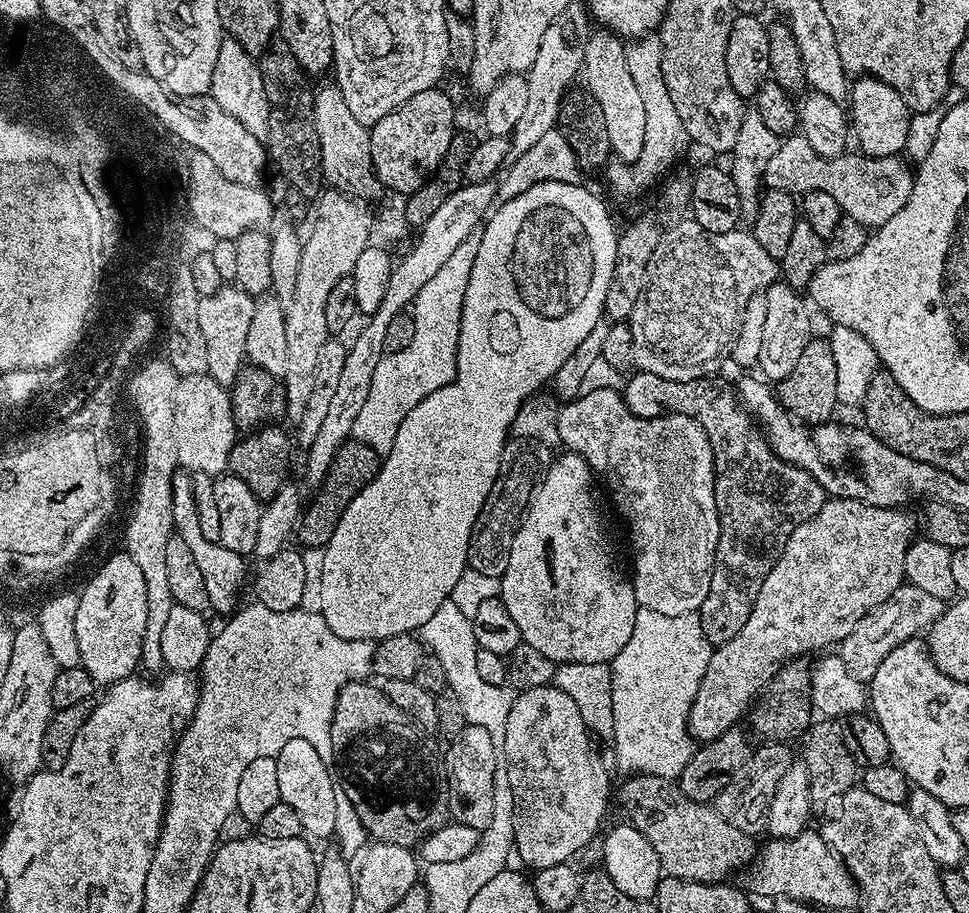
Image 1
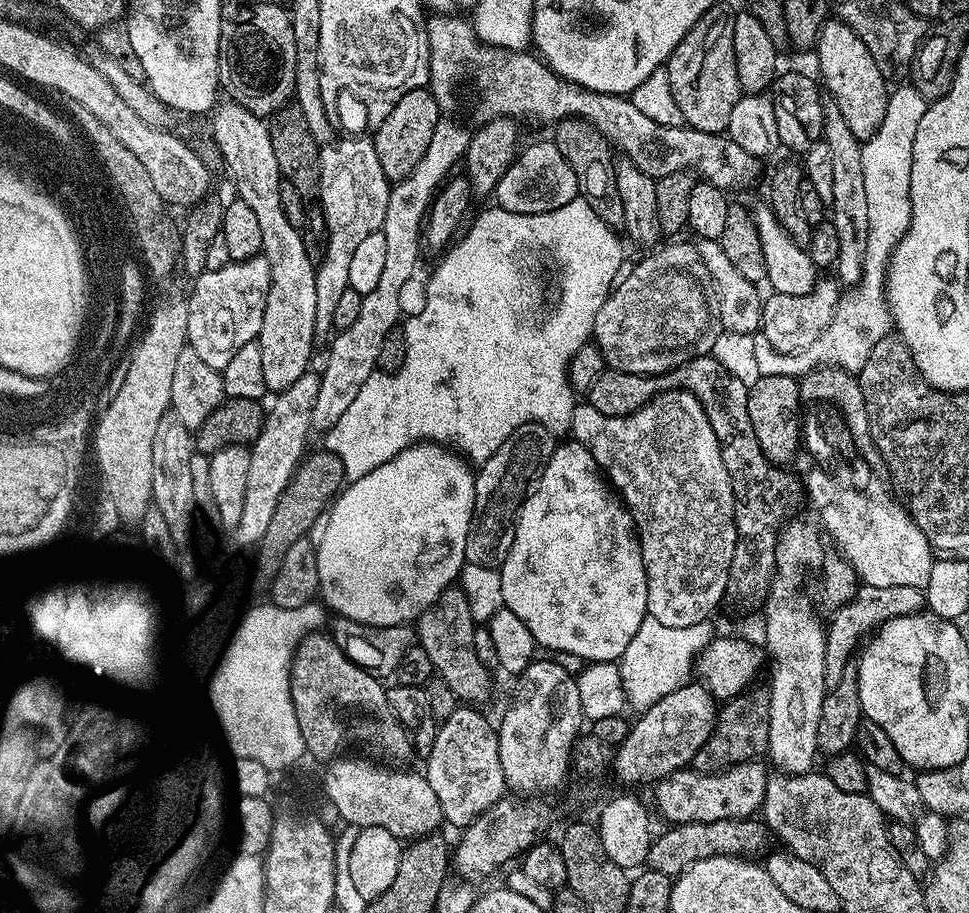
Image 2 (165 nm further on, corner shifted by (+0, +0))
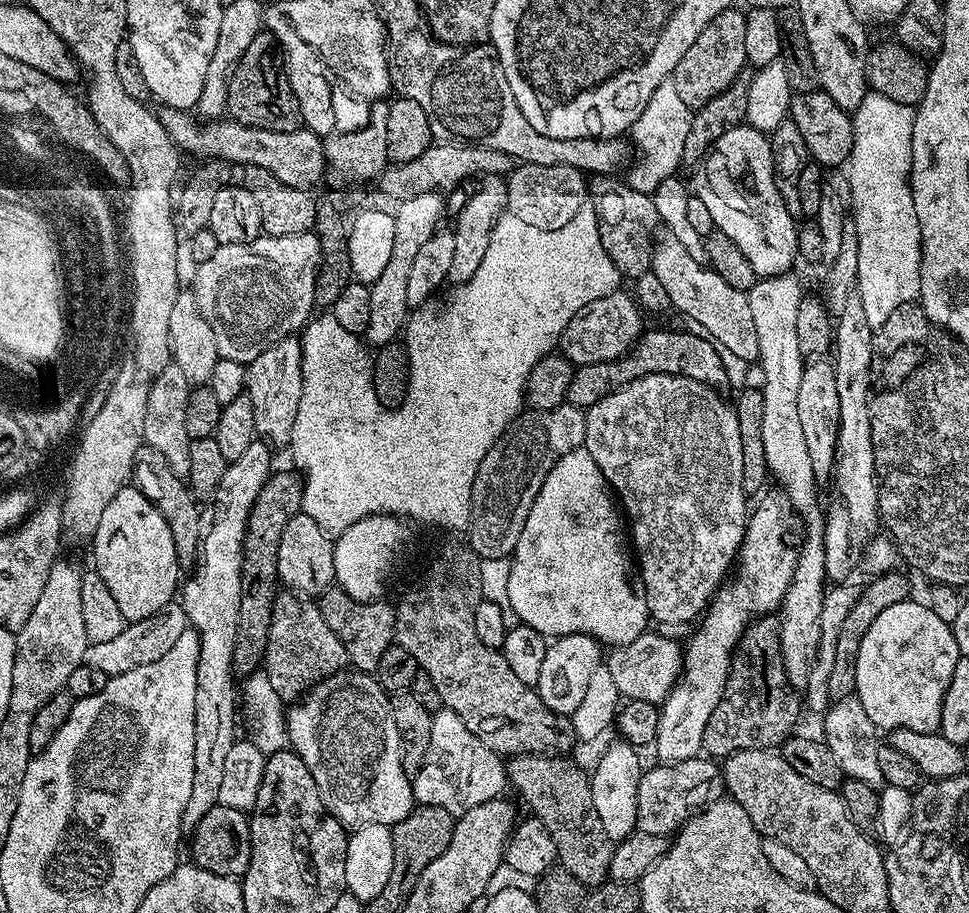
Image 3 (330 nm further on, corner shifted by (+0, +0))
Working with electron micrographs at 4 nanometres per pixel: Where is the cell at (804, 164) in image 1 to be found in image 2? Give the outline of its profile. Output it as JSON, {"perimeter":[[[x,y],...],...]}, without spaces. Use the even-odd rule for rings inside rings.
{"perimeter":[[[432,14],[429,17],[423,25],[424,35],[428,37],[426,87],[436,99],[441,113],[456,114],[452,112],[465,108],[480,126],[499,116],[517,122],[541,120],[549,126],[567,116],[579,116],[581,120],[589,120],[613,149],[621,148],[623,159],[638,166],[642,174],[655,181],[666,174],[689,171],[701,181],[733,190],[754,183],[760,176],[761,161],[742,150],[742,146],[729,140],[727,135],[687,126],[660,125],[642,114],[628,96],[602,94],[561,80],[531,51],[508,52],[505,48],[491,48],[478,38],[467,19],[459,20],[456,14]]]}

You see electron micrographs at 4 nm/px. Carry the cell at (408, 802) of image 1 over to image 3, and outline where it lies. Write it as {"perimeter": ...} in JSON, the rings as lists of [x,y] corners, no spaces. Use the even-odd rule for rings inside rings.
{"perimeter":[[[281,591],[272,607],[270,638],[266,642],[262,665],[266,678],[270,678],[270,686],[274,686],[274,694],[278,694],[278,698],[285,702],[295,702],[316,681],[333,676],[348,663],[346,650],[342,642],[338,642],[338,634],[326,626],[319,603],[297,596],[294,592]]]}

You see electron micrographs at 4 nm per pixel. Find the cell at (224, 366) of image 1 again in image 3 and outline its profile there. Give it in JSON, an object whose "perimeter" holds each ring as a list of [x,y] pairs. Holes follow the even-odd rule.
{"perimeter":[[[315,231],[303,232],[297,236],[265,236],[262,234],[254,242],[221,244],[211,259],[195,265],[196,277],[193,278],[192,284],[190,284],[190,291],[196,295],[198,310],[202,314],[202,318],[206,318],[206,322],[210,322],[210,330],[214,330],[214,342],[218,342],[220,358],[222,360],[233,360],[247,366],[252,363],[254,358],[258,358],[258,354],[262,354],[262,350],[270,350],[270,346],[274,346],[279,340],[285,340],[288,336],[296,336],[308,323],[314,312],[314,286],[316,285],[319,265],[320,243]]]}

